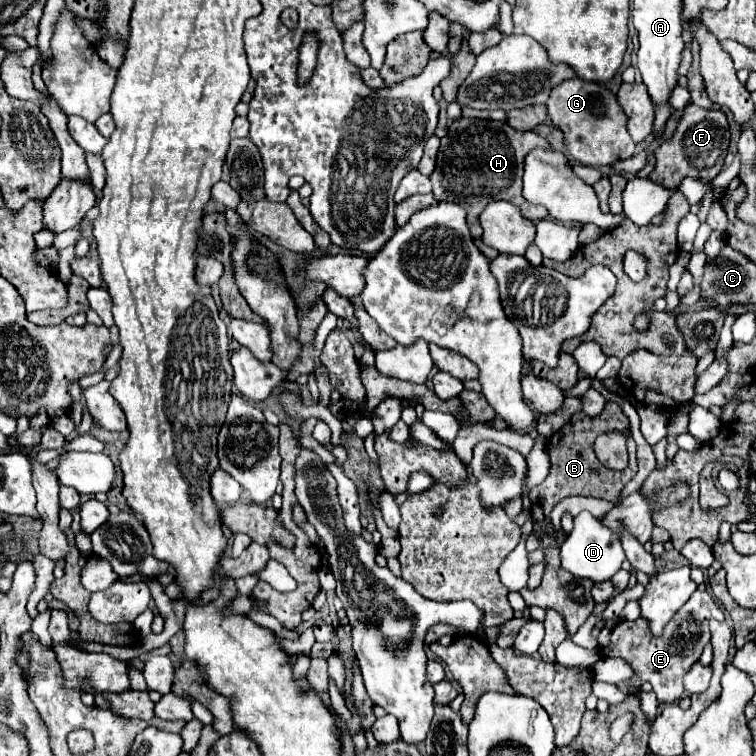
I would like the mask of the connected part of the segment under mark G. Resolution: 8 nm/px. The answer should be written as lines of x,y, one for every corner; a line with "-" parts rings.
574,77
554,87
554,91
550,91
550,99
546,101
546,107
552,123
556,123
556,127
564,131
568,157
574,159
576,163
590,167
604,167
634,155
634,141
626,127
628,119
618,107
616,95
612,95
602,85

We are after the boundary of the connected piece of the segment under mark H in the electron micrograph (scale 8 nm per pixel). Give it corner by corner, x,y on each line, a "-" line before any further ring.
460,117
452,121
446,137
442,137
436,169
430,177
432,193
438,201
452,201
468,211
468,227
472,237
482,235
478,217
484,207
494,201
514,203
522,209
526,219
546,219
548,211
544,211
544,207
532,205
522,197
524,157
534,147
548,147
548,141
534,131
514,131
506,121

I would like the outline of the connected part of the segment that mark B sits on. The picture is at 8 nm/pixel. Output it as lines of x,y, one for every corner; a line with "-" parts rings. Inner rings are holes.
608,401
604,411
596,417
586,417
584,413
574,413
572,421
562,427
560,431
550,437
548,445
548,457
550,457
550,473
548,477
536,485
530,493
530,505
532,505
532,519
534,529
542,529
548,535
556,535
552,523
550,523
550,511
552,507
562,501
566,495
584,495
584,497
598,497
606,501
618,501
620,491
626,487
626,483
636,475
638,461
636,461
636,445
632,439
628,439
628,453
630,453
630,465
624,471
612,471
594,455
594,439
604,431
628,431
628,417
622,413
620,405
614,401

